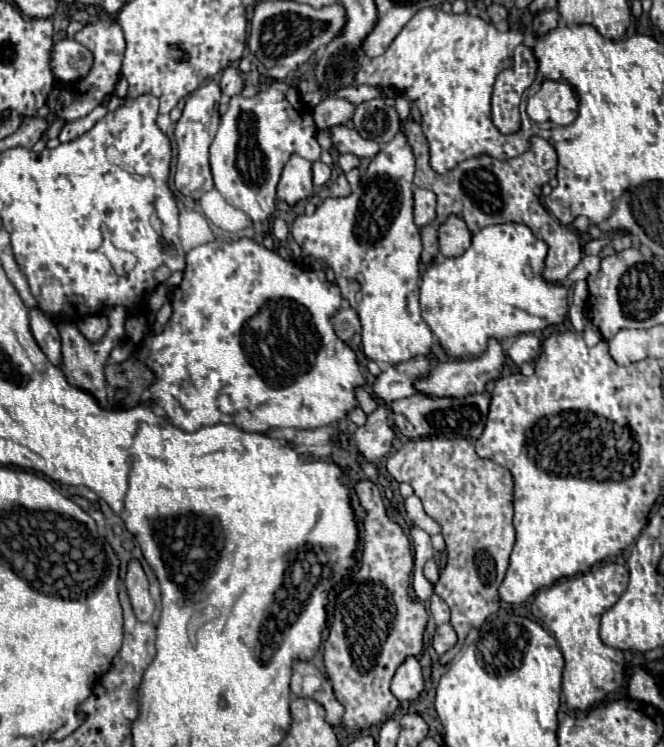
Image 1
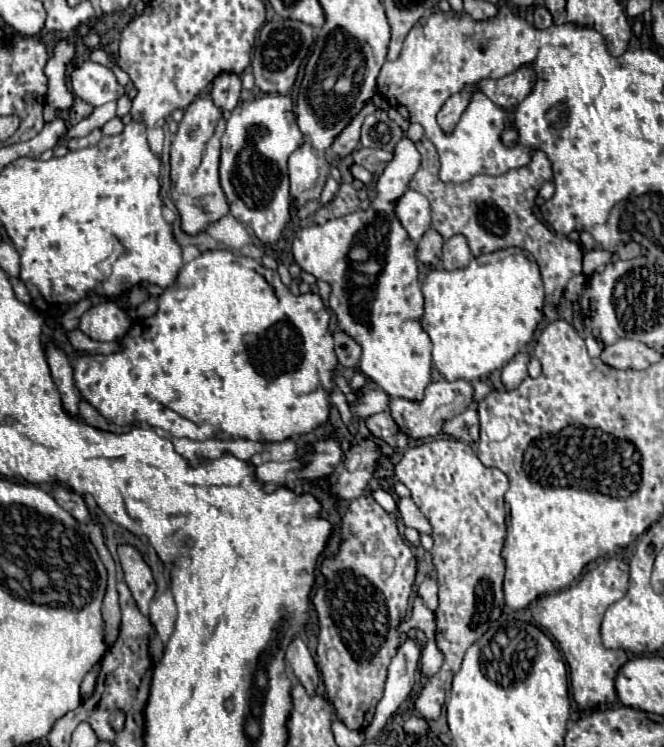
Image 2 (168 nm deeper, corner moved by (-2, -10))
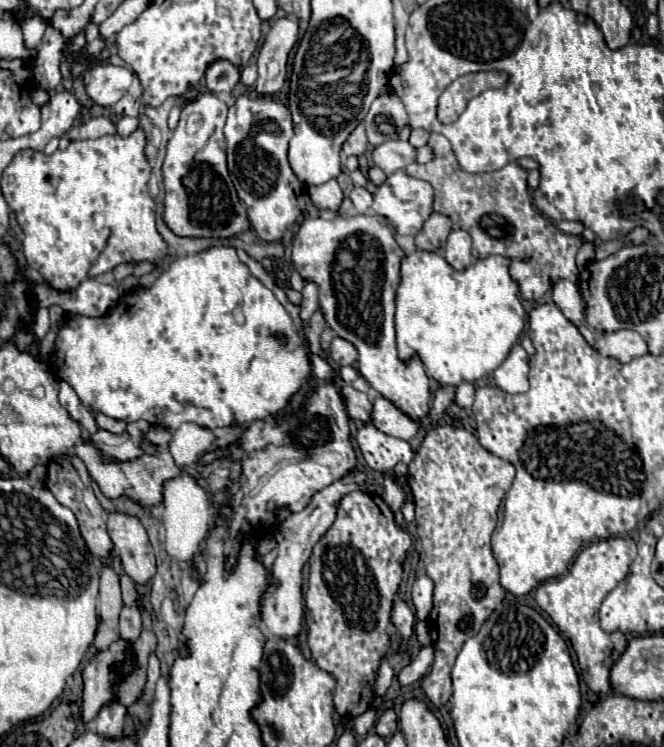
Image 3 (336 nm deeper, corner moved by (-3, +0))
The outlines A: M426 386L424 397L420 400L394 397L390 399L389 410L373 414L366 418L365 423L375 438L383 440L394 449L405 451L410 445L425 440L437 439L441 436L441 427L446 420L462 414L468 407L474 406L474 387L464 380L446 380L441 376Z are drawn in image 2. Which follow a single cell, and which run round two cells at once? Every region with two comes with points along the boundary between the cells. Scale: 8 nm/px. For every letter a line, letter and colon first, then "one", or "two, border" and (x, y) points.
A: two, border (389, 410), (395, 423), (416, 441)

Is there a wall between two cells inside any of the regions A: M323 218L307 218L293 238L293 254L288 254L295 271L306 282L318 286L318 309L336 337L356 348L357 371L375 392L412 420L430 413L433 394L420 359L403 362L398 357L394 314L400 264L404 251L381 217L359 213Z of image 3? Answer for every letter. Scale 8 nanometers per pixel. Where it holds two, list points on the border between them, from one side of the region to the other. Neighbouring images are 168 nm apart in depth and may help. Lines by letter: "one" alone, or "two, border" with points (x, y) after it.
A: one

